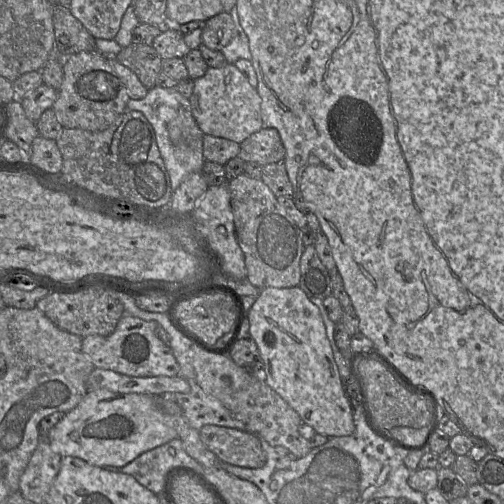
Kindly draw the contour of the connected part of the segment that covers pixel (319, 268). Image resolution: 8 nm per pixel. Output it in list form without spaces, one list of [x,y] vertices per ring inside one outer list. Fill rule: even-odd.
[[[314,245],[305,246],[302,253],[298,287],[308,298],[324,300],[332,295],[330,275],[322,264]]]

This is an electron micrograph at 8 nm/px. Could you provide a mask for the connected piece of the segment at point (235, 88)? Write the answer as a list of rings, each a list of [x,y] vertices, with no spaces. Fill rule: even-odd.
[[[227,63],[220,68],[208,67],[202,77],[194,80],[193,92],[188,99],[192,115],[206,135],[226,138],[240,144],[263,128],[261,98],[234,64]]]

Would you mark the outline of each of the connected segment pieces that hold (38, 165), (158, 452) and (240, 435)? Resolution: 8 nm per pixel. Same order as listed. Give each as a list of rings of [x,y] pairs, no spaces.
[[[38,135],[32,142],[30,158],[24,156],[25,162],[42,173],[60,173],[62,155],[56,140]]]
[[[179,438],[144,452],[124,467],[102,468],[113,473],[131,475],[156,495],[162,495],[165,479],[174,469],[188,468],[204,476],[203,466],[186,453]]]
[[[205,425],[199,433],[205,447],[222,463],[252,469],[266,463],[258,436],[252,433],[215,425]]]

